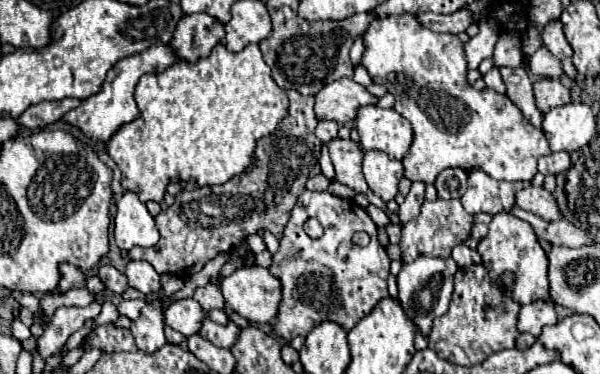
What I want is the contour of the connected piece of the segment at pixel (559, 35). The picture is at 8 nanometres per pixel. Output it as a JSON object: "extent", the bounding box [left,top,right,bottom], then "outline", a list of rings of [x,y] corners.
{"extent":[543,21,583,85],"outline":[[[553,21],[549,23],[545,29],[543,29],[543,45],[555,55],[561,59],[561,65],[563,65],[563,71],[565,75],[575,81],[577,85],[583,85],[583,79],[581,75],[577,73],[577,69],[573,67],[573,51],[571,51],[571,45],[567,43],[565,35],[563,35],[563,25],[561,21]]]}

